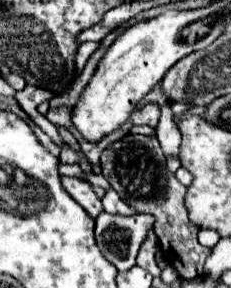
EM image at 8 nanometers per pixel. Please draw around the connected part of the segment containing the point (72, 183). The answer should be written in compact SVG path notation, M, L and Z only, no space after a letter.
M61 176L61 184L63 188L69 192L69 196L73 196L75 202L79 202L89 216L97 218L101 212L103 212L103 206L101 206L101 200L97 198L97 194L93 192L91 184L87 184L85 180L79 180L79 178L71 178L71 176Z

